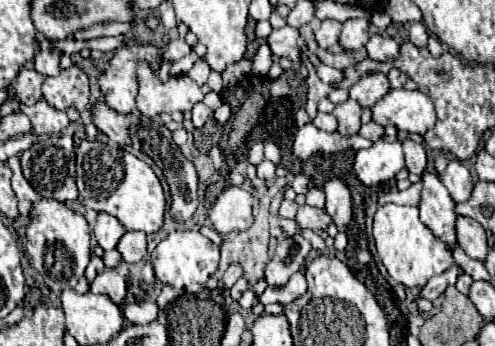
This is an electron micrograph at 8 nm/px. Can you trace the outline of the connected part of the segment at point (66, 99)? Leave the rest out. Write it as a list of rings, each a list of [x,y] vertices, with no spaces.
[[[72,66],[68,70],[62,70],[54,78],[46,78],[42,84],[42,94],[48,104],[52,104],[58,110],[66,110],[68,106],[74,106],[78,112],[88,104],[90,78],[84,70],[78,66]]]

